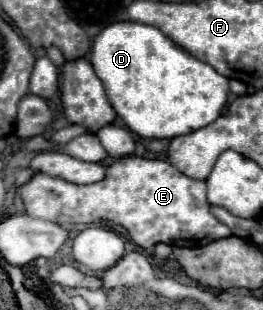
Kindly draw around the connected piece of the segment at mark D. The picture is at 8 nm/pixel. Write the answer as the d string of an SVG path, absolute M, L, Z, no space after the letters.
M114 22L106 26L92 44L90 64L94 66L96 76L102 80L108 102L116 110L116 114L124 120L124 124L142 138L176 138L200 130L212 124L226 100L228 100L228 78L218 74L206 62L200 62L184 48L176 46L168 36L164 36L158 28L138 22Z

